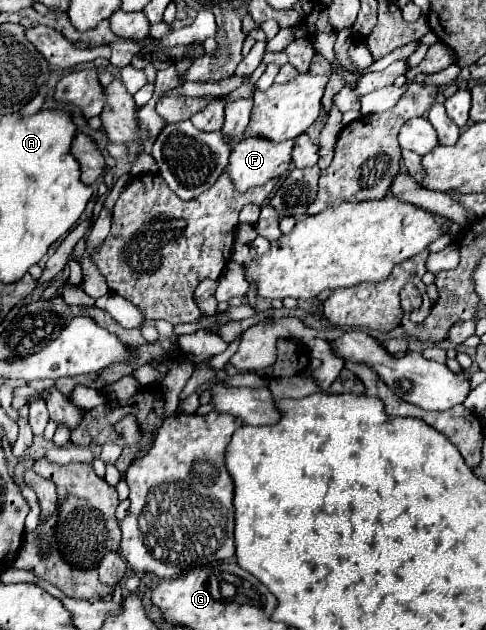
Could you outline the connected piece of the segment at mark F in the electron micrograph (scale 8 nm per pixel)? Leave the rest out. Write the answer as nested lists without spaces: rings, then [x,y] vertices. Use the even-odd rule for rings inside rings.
[[[248,135],[240,141],[228,163],[228,173],[236,183],[236,189],[248,191],[282,175],[292,161],[292,147],[294,139],[288,139],[286,143],[270,143],[270,139]]]

